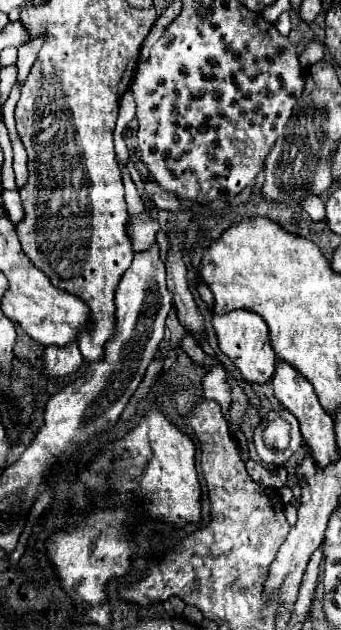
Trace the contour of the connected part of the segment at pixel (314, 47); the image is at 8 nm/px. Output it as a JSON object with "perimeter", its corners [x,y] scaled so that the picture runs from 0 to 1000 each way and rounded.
{"perimeter":[[[918,60],[918,63],[894,73],[894,79],[889,79],[889,86],[877,89],[877,95],[883,95],[883,105],[889,105],[889,108],[906,108],[918,98],[947,95],[947,89],[953,89],[953,73],[947,73],[947,67],[941,67],[935,60]]]}

